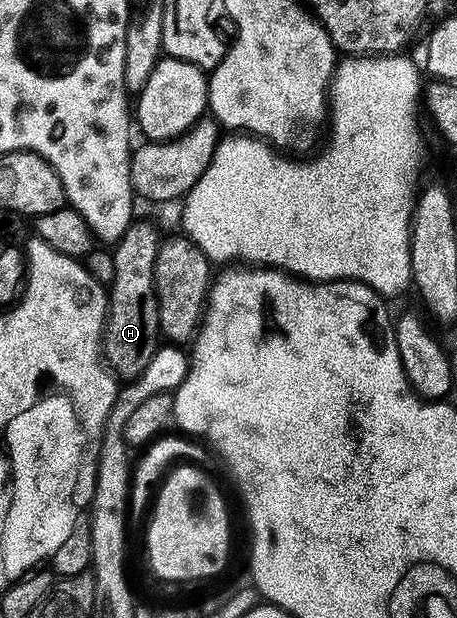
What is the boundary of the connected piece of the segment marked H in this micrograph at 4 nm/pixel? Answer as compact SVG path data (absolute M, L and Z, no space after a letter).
M135 220L111 250L114 280L107 286L108 314L101 336L101 348L104 361L121 380L137 378L139 372L143 372L143 368L151 364L151 356L155 356L159 345L161 325L153 269L162 241L163 234L160 234L151 223Z

